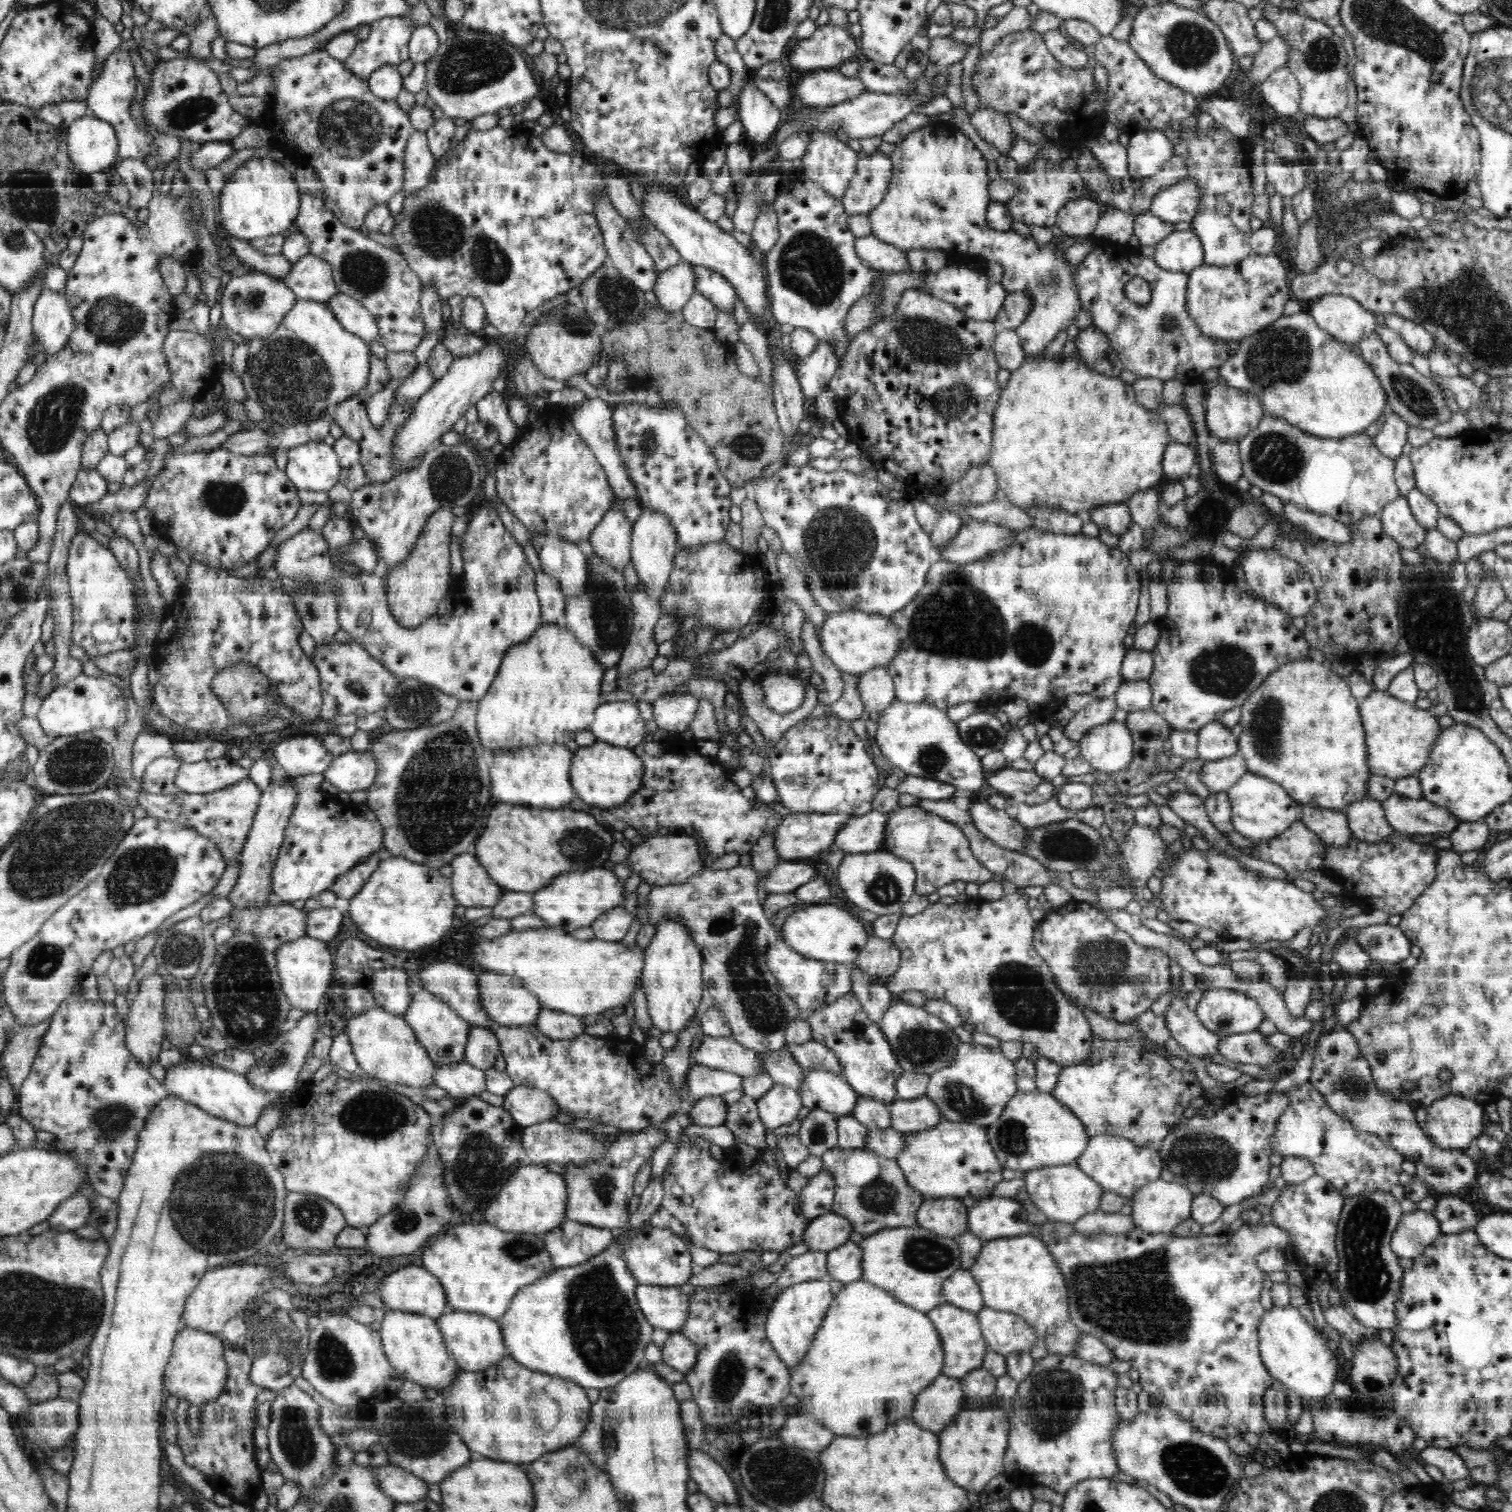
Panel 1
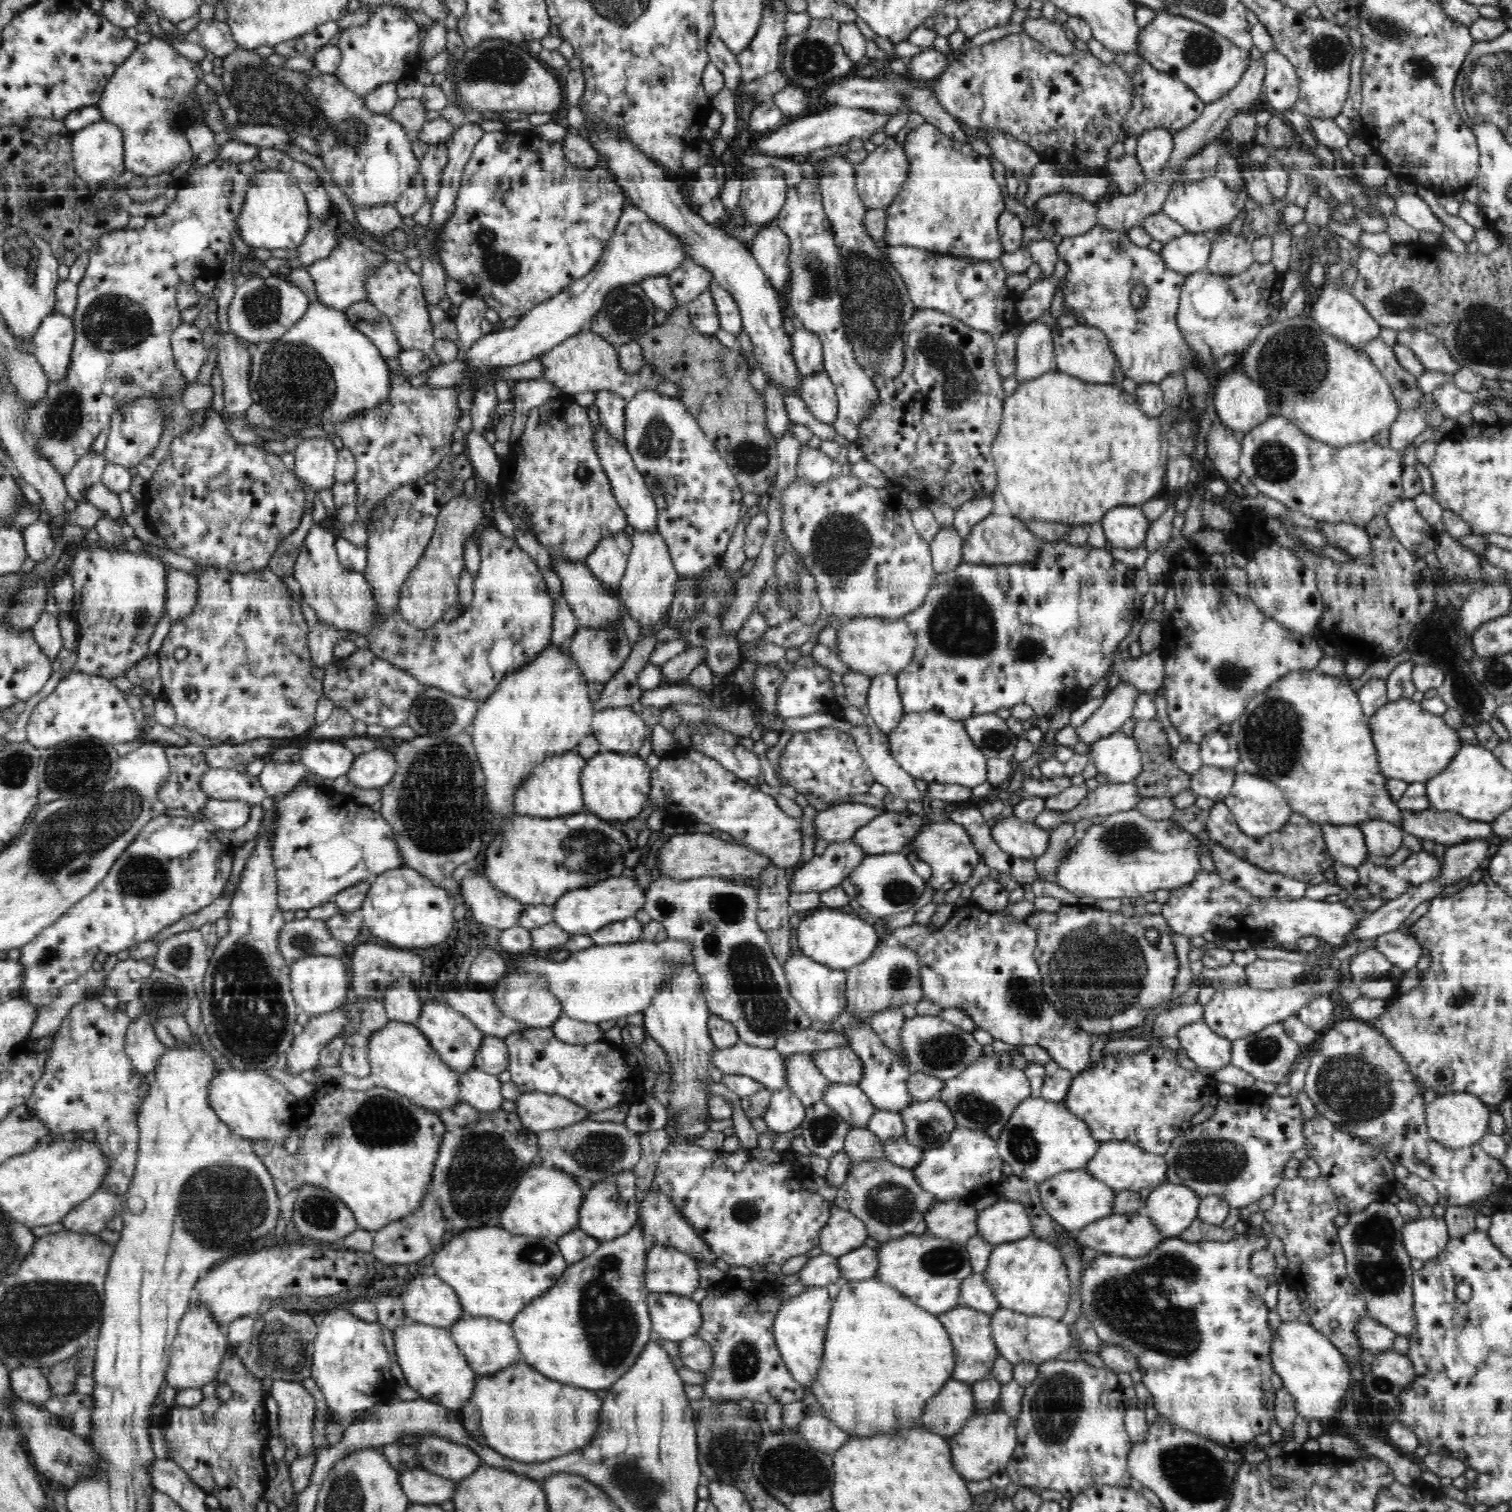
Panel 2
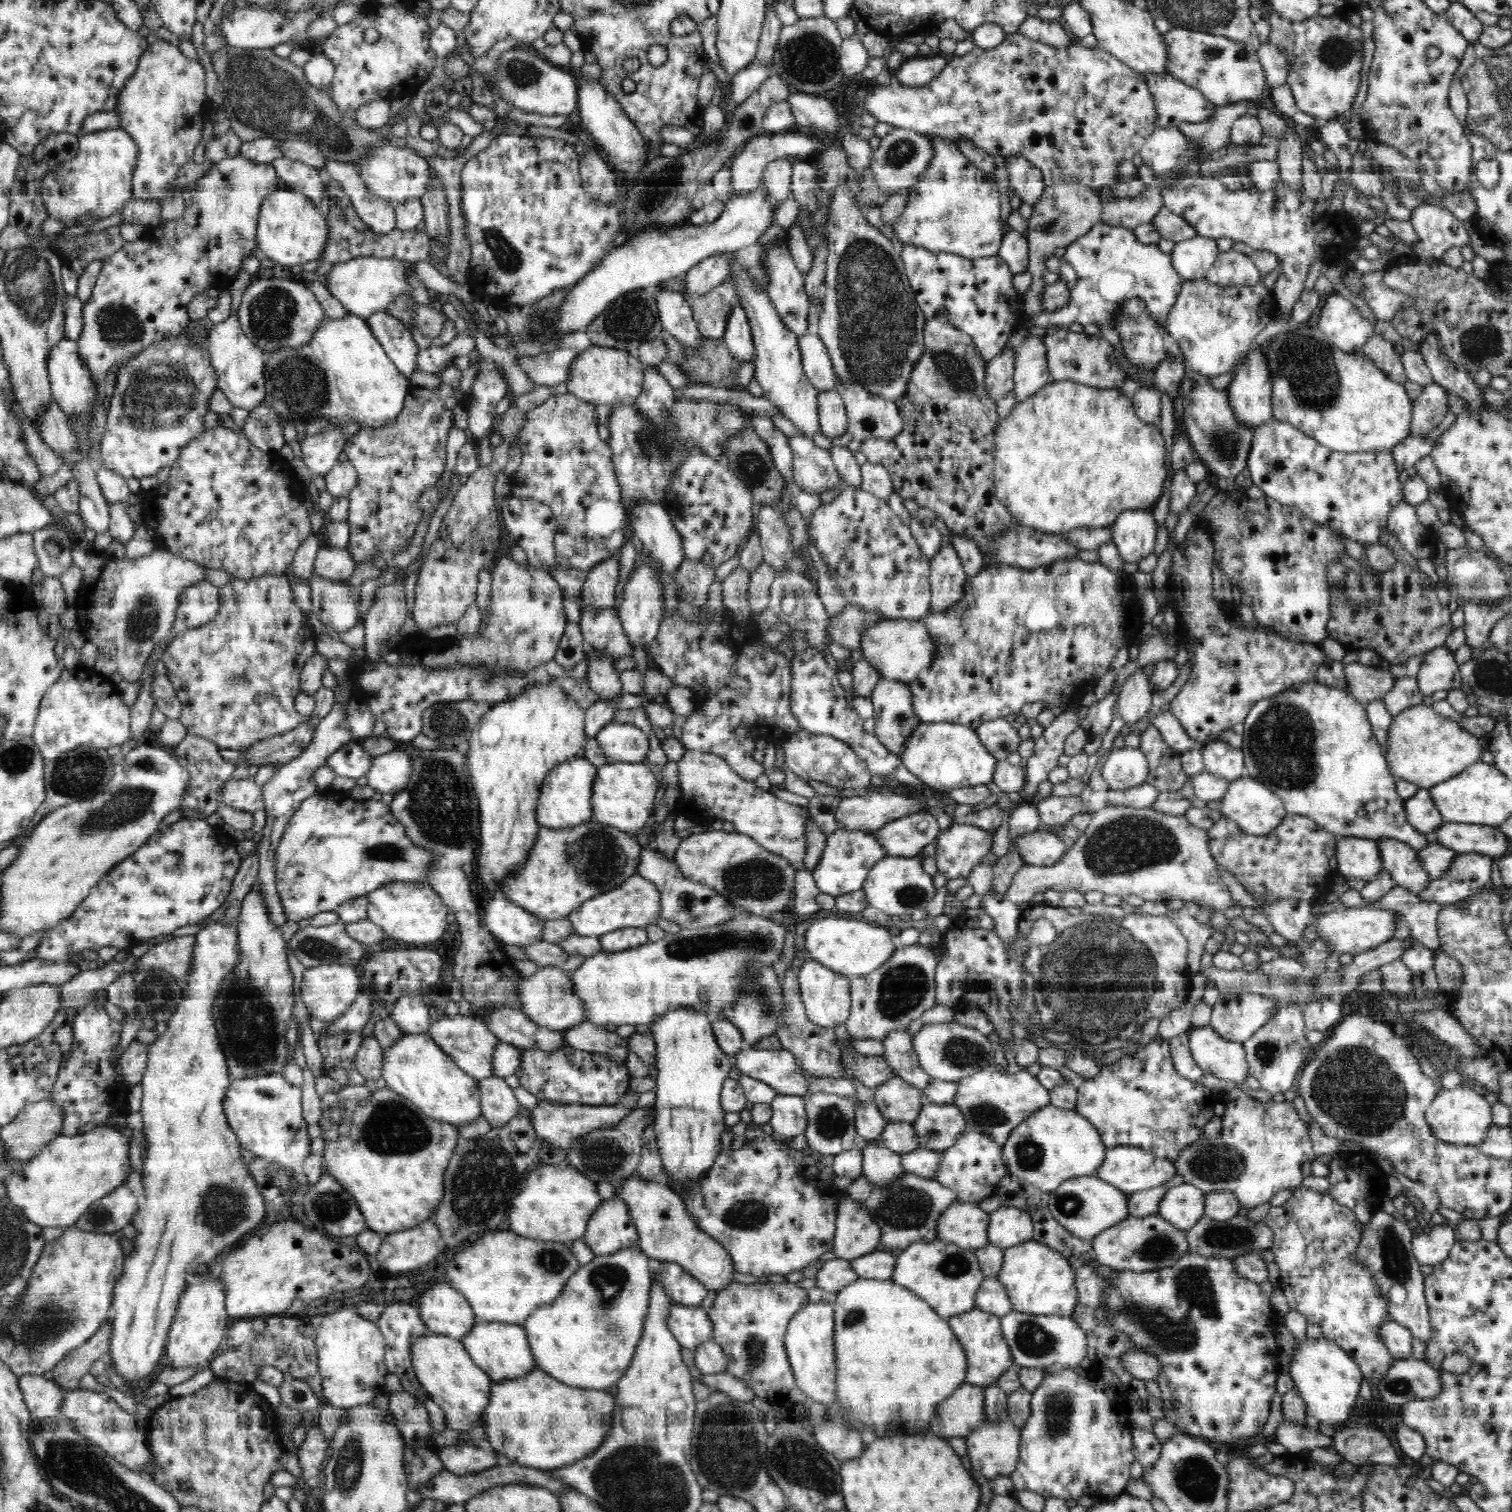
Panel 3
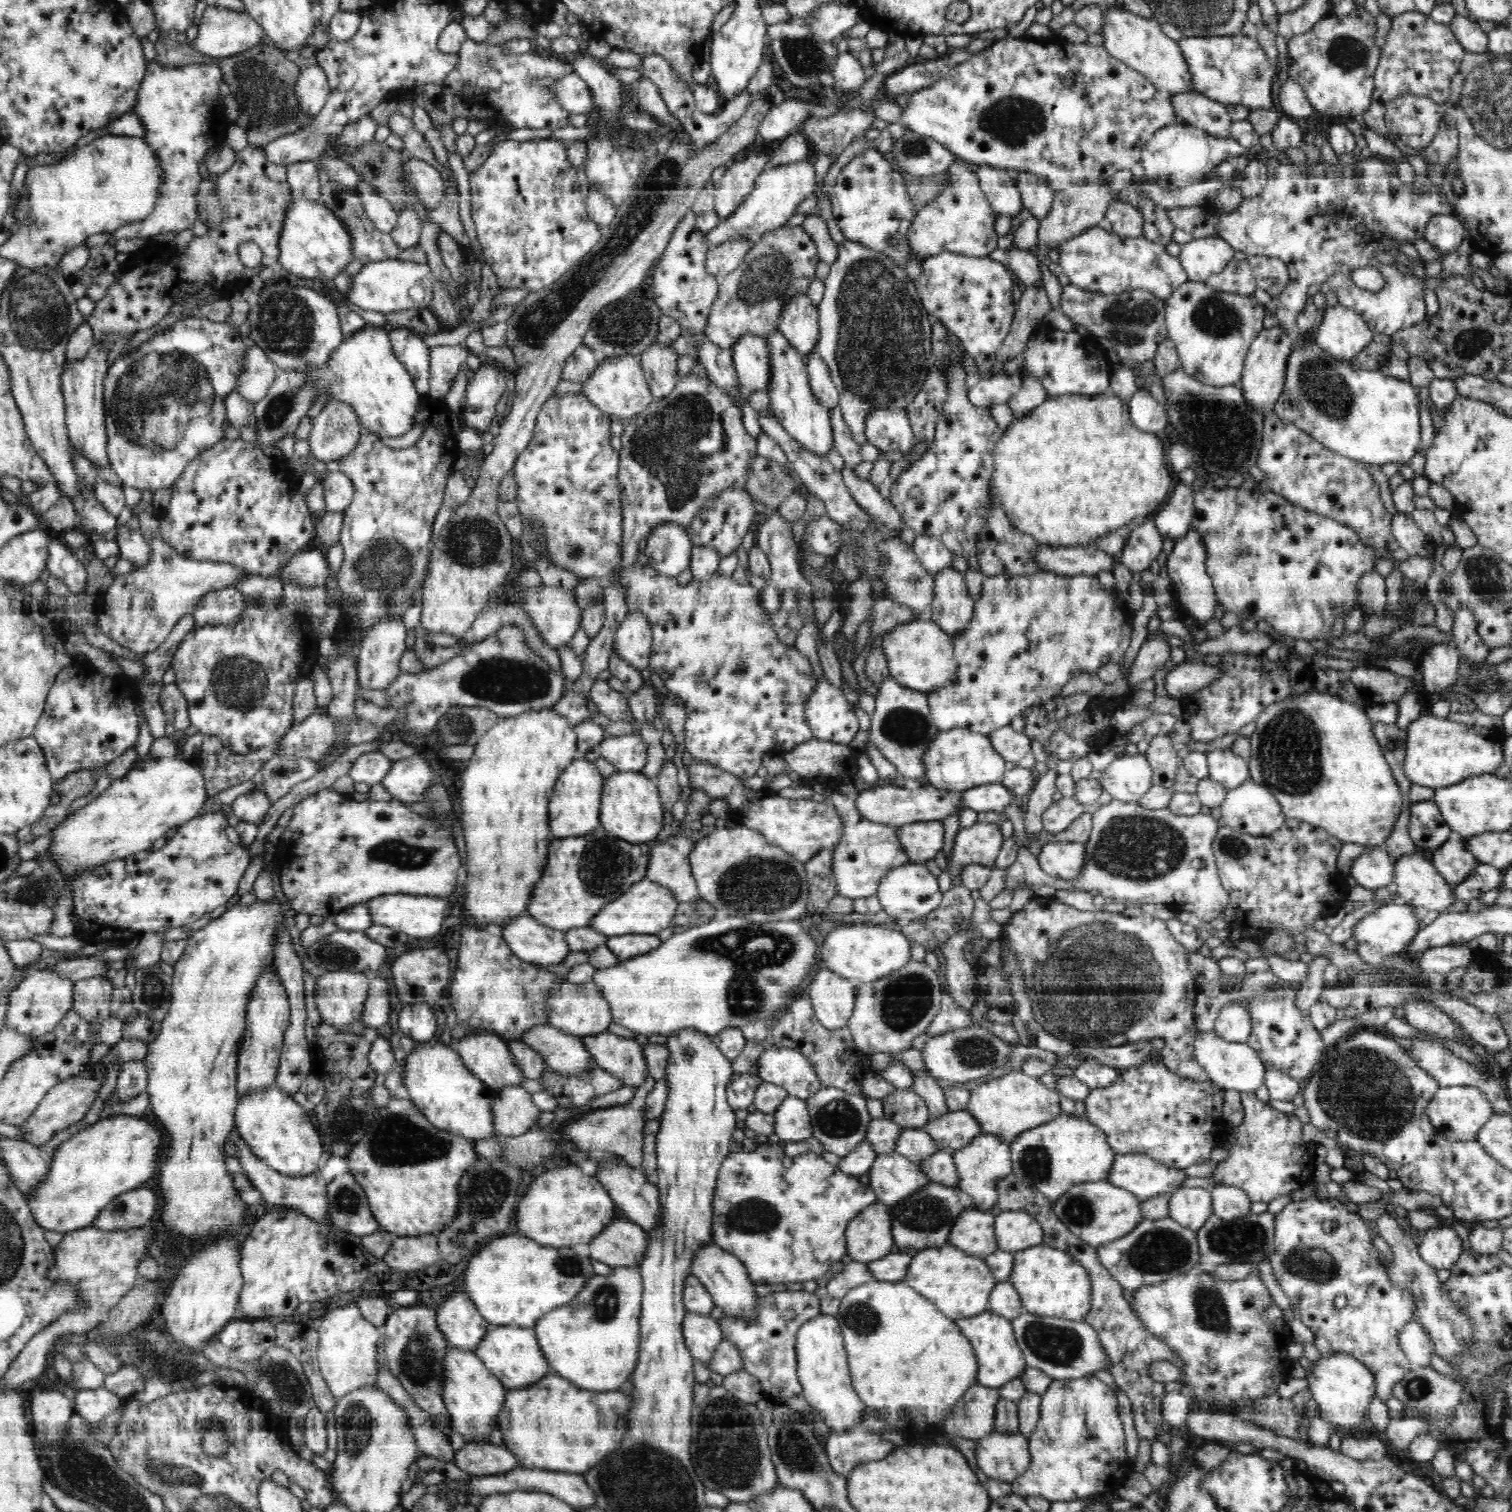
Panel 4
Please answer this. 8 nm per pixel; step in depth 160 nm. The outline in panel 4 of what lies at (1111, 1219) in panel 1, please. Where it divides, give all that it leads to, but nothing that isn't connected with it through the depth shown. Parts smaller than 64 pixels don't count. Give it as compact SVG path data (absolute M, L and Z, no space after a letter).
M1169 1216L1158 1220L1142 1219L1131 1233L1099 1246L1097 1256L1100 1263L1121 1284L1122 1288L1132 1292L1143 1284L1156 1284L1172 1275L1188 1272L1188 1270L1196 1268L1201 1263L1197 1231L1178 1224Z

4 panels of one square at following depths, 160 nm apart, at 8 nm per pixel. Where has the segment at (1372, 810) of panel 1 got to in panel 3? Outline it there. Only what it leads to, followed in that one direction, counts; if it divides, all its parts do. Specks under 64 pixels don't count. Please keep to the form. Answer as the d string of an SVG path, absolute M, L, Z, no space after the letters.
M1396 839L1377 841L1383 870L1389 872L1396 884L1418 895L1432 880L1421 867L1419 851Z

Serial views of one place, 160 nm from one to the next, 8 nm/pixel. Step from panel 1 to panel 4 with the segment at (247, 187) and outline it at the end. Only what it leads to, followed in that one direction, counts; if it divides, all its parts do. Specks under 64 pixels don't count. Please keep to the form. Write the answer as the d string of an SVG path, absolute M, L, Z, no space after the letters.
M296 199L290 202L284 217L278 262L291 274L302 279L320 278L323 283L344 272L344 267L353 260L352 239L342 220L318 201Z

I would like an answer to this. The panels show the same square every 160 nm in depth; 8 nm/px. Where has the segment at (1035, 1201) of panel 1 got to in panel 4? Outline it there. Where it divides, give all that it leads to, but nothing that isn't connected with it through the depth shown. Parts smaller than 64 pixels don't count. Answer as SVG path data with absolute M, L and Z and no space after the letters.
M1100 1181L1072 1186L1068 1192L1064 1192L1064 1196L1060 1196L1060 1200L1052 1204L1052 1208L1072 1234L1098 1248L1135 1230L1136 1225L1144 1219L1140 1204L1132 1192L1114 1187L1107 1181Z

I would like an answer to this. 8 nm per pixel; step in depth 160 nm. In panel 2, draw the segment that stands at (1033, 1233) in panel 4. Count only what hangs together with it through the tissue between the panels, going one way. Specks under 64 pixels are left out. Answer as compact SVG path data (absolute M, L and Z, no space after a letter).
M1001 1198L996 1204L977 1211L977 1234L993 1245L1014 1242L1033 1235L1026 1207Z

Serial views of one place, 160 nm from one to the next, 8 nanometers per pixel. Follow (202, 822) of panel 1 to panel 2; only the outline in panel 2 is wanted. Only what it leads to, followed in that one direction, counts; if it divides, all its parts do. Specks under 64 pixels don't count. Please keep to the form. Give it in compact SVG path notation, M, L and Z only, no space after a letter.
M209 798L201 810L202 816L208 818L208 822L214 826L215 830L236 830L244 826L250 820L250 803L244 800L218 800Z

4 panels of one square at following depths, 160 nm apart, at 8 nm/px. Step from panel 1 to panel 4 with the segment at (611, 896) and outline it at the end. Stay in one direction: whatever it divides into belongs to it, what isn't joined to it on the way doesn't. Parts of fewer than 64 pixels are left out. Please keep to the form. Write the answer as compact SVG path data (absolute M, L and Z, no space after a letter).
M646 878L632 885L620 898L605 904L590 922L590 929L608 937L627 934L656 935L669 928L679 902L669 888Z

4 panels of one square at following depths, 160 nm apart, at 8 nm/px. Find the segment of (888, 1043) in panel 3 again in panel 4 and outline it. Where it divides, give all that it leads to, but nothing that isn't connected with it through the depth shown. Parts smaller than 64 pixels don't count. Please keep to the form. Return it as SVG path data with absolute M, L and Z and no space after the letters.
M913 1073L911 1089L926 1101L930 1120L936 1120L950 1111L946 1104L945 1090L930 1073Z

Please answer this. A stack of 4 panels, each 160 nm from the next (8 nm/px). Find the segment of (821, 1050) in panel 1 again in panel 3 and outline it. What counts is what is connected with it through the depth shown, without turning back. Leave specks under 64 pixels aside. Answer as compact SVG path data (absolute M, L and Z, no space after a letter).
M843 1053L841 1056L843 1077L860 1082L864 1086L877 1087L895 1074L883 1057L869 1057L858 1053Z

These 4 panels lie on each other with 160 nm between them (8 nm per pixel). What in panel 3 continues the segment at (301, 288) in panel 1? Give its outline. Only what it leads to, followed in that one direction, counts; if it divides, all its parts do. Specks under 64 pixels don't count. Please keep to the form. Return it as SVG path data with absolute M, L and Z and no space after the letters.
M370 256L352 257L350 260L335 264L327 274L327 289L346 311L362 319L372 316L372 312L386 311L388 304L404 294L412 294L412 289L406 281L406 271L415 270L415 263L393 258Z

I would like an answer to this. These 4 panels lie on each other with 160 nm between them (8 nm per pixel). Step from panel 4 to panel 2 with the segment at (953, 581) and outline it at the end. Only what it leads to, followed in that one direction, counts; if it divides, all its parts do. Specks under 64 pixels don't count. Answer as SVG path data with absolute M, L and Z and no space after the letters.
M954 525L939 527L937 535L929 542L934 574L950 572L962 560L963 540Z

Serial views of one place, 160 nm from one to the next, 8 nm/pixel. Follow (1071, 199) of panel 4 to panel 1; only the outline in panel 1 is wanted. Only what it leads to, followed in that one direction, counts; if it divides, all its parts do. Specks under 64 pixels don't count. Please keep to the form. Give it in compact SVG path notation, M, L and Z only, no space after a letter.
M1091 198L1069 201L1058 213L1056 225L1070 237L1092 236L1104 207Z

